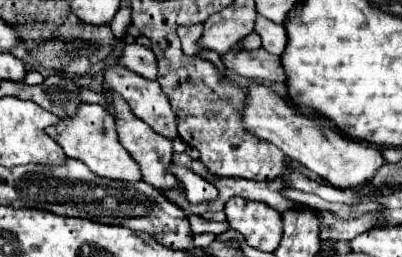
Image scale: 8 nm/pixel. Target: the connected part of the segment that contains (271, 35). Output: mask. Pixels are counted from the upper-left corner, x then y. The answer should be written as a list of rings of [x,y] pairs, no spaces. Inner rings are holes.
[[[258,17],[256,21],[256,33],[262,37],[262,47],[272,55],[282,55],[288,43],[288,35],[284,25],[276,25],[274,21],[268,21],[264,17]]]

